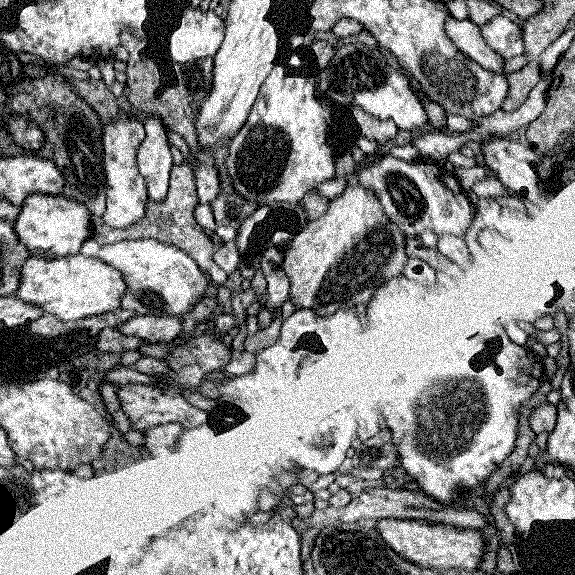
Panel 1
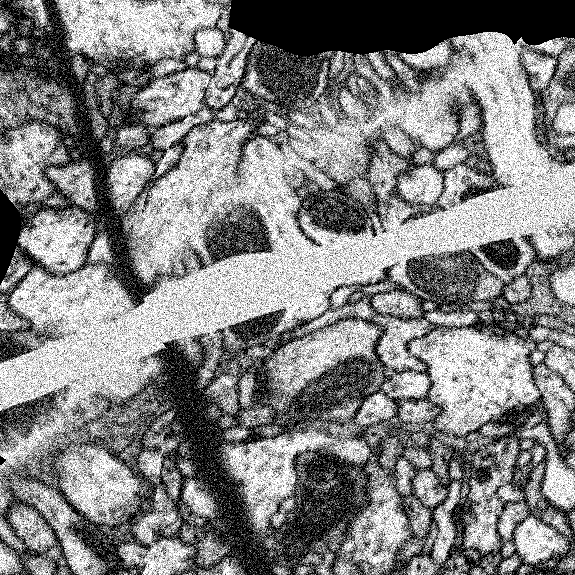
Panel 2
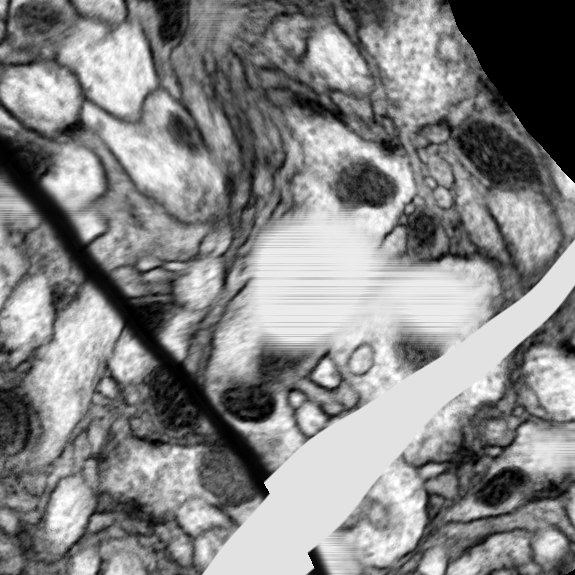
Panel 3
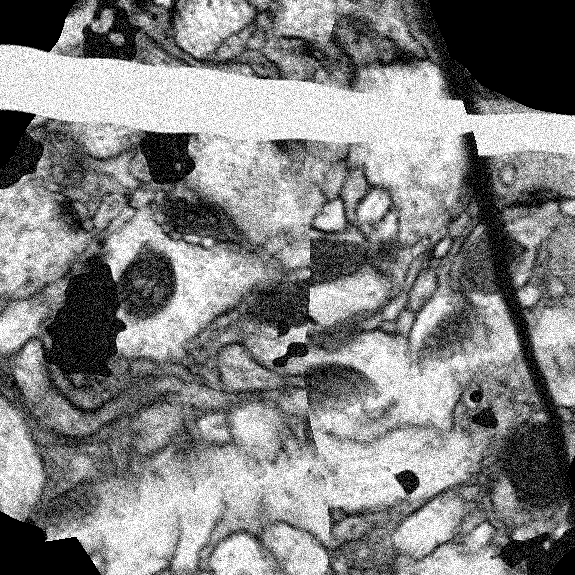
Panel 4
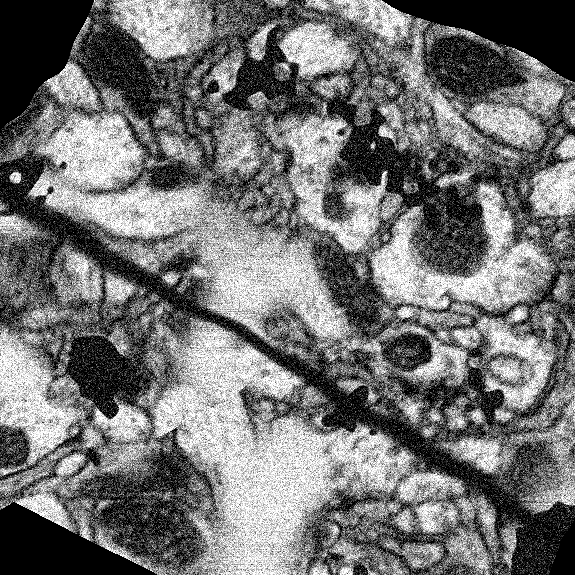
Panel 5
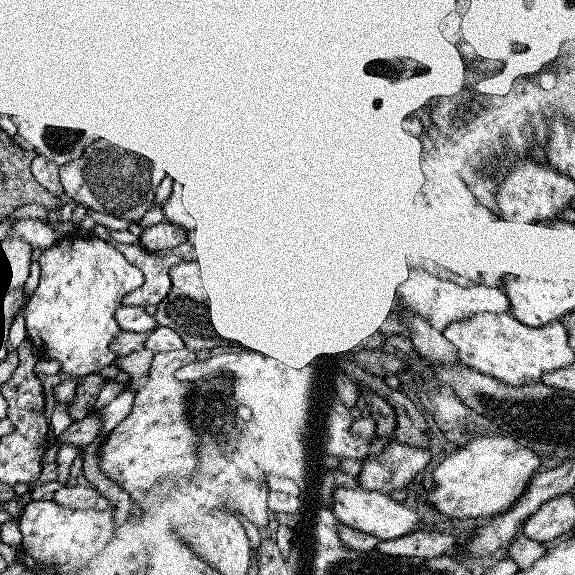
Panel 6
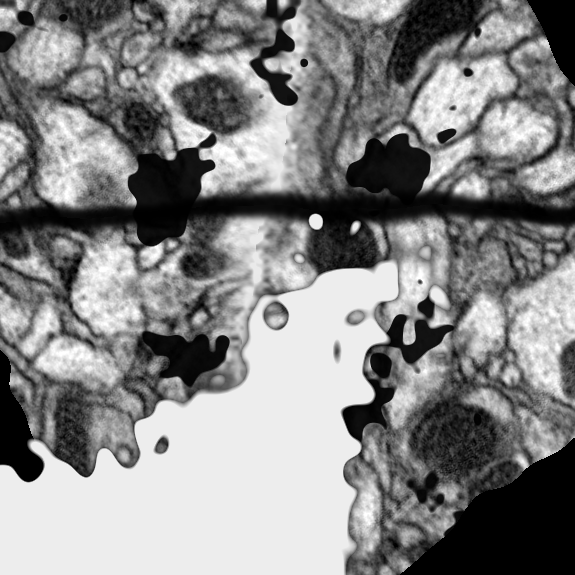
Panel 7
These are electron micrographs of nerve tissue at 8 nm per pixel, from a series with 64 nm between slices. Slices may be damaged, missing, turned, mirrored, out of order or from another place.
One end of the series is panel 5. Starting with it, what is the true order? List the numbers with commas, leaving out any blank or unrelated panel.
5, 1, 3, 7, 4, 6, 2

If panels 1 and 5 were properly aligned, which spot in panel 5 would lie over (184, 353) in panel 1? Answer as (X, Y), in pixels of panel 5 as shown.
(221, 146)

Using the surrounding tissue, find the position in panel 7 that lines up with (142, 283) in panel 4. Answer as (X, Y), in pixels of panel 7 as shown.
(221, 98)

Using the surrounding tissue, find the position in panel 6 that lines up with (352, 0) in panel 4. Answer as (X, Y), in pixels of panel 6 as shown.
(21, 420)

